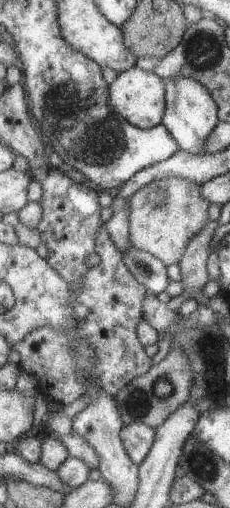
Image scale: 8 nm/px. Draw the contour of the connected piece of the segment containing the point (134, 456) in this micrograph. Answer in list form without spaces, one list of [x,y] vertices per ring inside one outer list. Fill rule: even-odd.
[[[129,423],[121,427],[119,438],[123,450],[133,464],[138,465],[148,453],[154,439],[155,429],[146,424]]]

